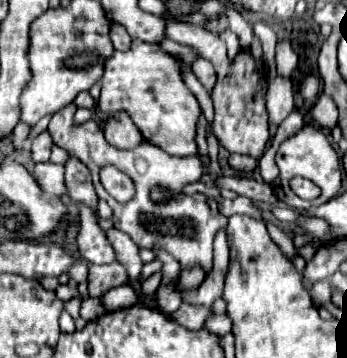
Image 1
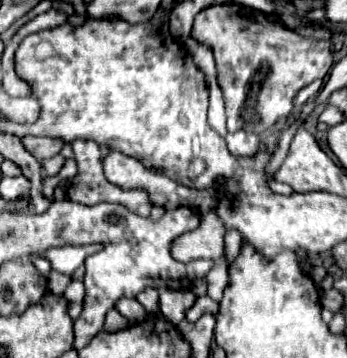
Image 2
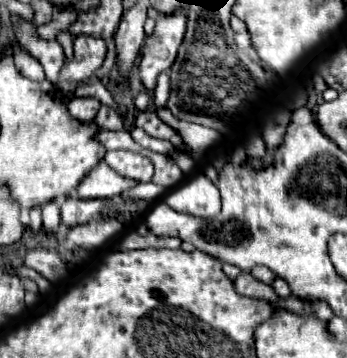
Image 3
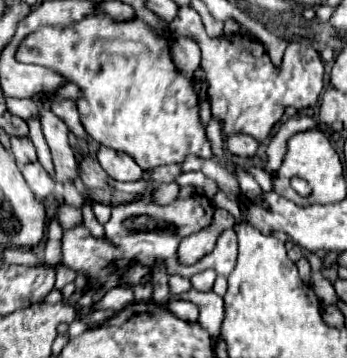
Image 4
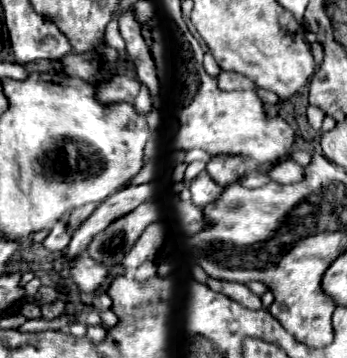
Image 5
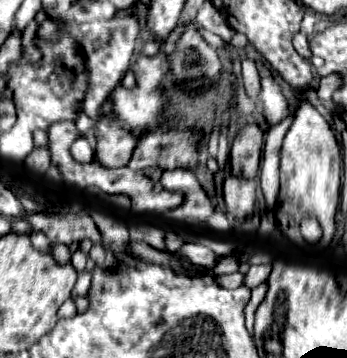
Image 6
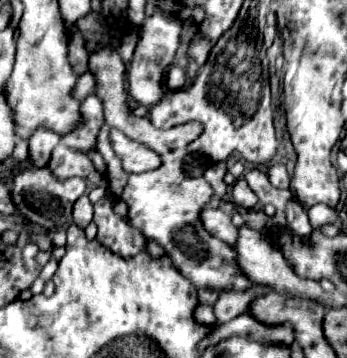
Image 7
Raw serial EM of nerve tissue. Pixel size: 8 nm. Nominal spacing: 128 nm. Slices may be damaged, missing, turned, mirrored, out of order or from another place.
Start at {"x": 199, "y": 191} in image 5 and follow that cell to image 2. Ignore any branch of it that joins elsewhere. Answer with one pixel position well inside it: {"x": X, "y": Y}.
{"x": 243, "y": 145}

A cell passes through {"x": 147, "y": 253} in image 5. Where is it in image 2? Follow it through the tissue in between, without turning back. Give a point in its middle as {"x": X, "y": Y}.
{"x": 42, "y": 147}

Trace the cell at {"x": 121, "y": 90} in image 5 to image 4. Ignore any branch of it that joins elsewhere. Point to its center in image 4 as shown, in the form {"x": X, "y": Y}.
{"x": 22, "y": 149}

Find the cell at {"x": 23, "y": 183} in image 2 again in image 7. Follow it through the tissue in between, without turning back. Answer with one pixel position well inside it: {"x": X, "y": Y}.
{"x": 65, "y": 164}

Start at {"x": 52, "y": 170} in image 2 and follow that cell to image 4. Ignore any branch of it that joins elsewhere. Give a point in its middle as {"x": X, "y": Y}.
{"x": 73, "y": 197}

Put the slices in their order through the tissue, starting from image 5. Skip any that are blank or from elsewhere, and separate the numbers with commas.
5, 3, 7, 6, 1, 4, 2

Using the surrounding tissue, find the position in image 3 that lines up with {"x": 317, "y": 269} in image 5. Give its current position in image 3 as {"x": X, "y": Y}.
{"x": 324, "y": 249}

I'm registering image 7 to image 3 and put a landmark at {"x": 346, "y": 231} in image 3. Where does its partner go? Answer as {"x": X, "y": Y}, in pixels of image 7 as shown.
{"x": 344, "y": 299}

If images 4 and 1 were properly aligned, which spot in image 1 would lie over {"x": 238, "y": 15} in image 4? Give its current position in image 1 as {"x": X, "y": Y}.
{"x": 243, "y": 9}

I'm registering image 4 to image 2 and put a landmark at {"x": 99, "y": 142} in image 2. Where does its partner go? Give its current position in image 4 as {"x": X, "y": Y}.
{"x": 96, "y": 150}

